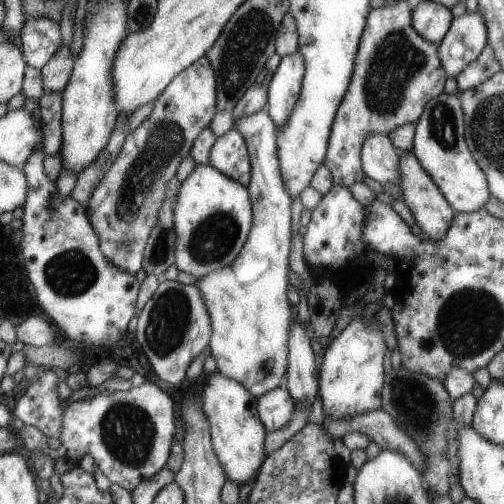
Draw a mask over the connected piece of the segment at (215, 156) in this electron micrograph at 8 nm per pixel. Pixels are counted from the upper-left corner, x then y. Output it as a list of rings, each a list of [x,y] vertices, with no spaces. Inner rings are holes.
[[[231,128],[216,139],[210,149],[210,165],[216,170],[234,178],[242,186],[248,186],[251,180],[251,155],[247,141],[239,130]]]

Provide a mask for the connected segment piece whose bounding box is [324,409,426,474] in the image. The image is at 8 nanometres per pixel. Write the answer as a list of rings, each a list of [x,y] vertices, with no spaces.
[[[382,409],[372,410],[371,413],[355,414],[336,420],[332,416],[324,416],[324,428],[334,439],[343,438],[345,434],[358,431],[374,441],[382,450],[395,450],[398,454],[405,454],[424,474],[426,456],[416,443],[416,440],[406,434],[406,430],[396,424],[391,411]]]

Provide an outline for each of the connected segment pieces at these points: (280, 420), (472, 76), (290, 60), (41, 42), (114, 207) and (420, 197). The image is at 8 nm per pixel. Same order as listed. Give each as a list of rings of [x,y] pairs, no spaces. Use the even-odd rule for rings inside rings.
[[[287,388],[271,390],[258,399],[259,417],[263,419],[267,432],[276,432],[284,428],[292,414],[294,414],[295,402],[287,391]]]
[[[486,45],[482,54],[474,62],[470,62],[458,76],[456,76],[458,88],[461,91],[474,89],[483,84],[492,75],[503,68],[499,57],[495,54],[495,47]]]
[[[296,48],[294,54],[281,58],[276,72],[268,82],[267,113],[275,121],[277,128],[287,125],[288,118],[298,104],[305,76],[306,60],[300,48]]]
[[[46,16],[26,19],[20,38],[27,64],[41,69],[59,52],[60,26],[58,21]]]
[[[203,55],[164,89],[152,113],[127,134],[116,160],[88,200],[91,225],[99,235],[103,254],[120,270],[136,274],[142,268],[142,252],[146,252],[151,230],[159,224],[166,184],[176,177],[178,166],[217,113],[216,75],[210,62]]]
[[[410,151],[401,157],[400,164],[400,189],[402,190],[404,202],[420,226],[420,236],[431,238],[432,242],[438,242],[448,234],[452,221],[455,220],[455,209],[447,201],[443,191],[436,186],[435,180],[424,170],[422,163],[416,155]]]

